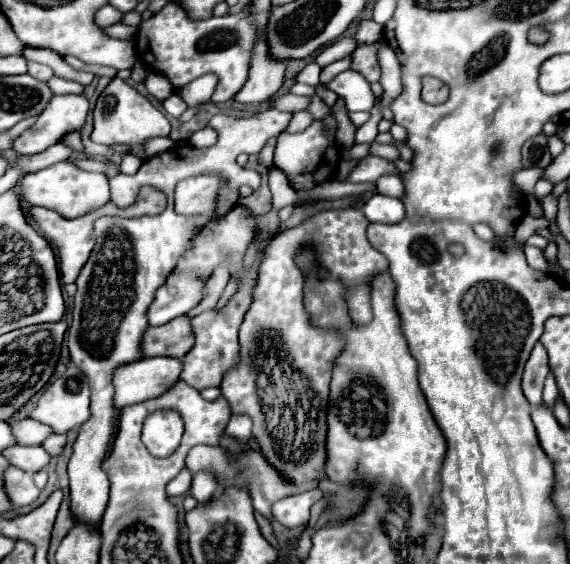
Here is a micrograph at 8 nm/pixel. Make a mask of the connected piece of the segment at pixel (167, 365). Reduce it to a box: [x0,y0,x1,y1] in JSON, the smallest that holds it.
[113,358,181,408]

